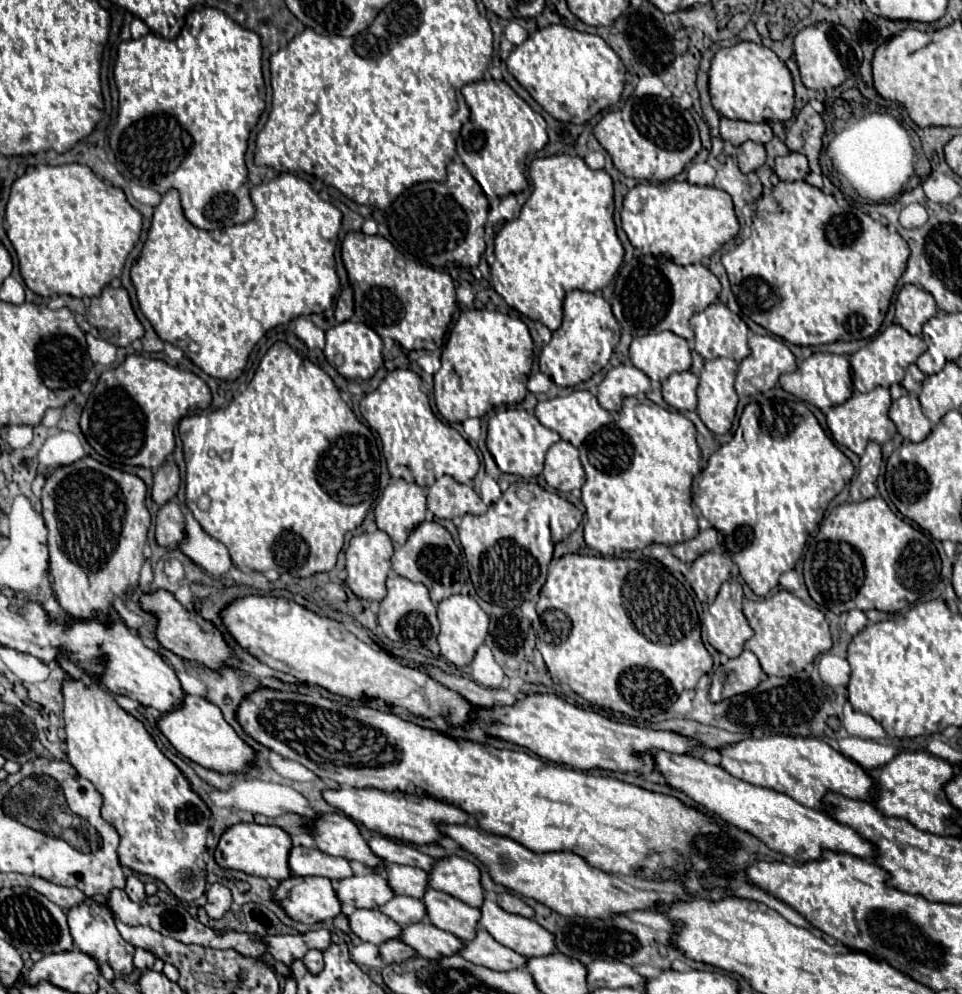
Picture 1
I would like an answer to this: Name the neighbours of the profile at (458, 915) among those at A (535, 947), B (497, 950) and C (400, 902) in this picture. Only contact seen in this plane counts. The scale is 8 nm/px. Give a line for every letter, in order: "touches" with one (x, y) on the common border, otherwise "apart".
A: touches (477, 917)
B: touches (472, 936)
C: touches (422, 910)

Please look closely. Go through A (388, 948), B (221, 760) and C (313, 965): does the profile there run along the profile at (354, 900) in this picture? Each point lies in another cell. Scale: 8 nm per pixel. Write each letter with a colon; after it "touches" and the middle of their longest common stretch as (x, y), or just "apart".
A: apart
B: apart
C: apart

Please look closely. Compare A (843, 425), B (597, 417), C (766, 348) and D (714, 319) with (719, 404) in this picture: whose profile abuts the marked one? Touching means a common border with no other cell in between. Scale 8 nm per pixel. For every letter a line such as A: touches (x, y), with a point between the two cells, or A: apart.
A: apart
B: apart
C: touches (734, 382)
D: touches (723, 357)

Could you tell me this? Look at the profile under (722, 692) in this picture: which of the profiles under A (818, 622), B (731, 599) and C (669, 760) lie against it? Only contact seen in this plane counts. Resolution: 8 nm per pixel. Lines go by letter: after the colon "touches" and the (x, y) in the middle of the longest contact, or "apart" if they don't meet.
A: touches (757, 658)
B: touches (736, 656)
C: apart

